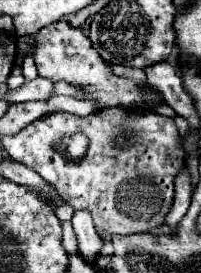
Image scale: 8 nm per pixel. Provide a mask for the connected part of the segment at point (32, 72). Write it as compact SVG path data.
M26 53L26 57L24 57L24 63L22 63L22 75L24 75L26 81L38 77L36 65L34 65L34 59L32 59L32 53Z

